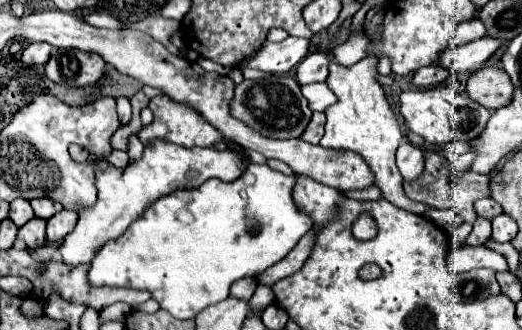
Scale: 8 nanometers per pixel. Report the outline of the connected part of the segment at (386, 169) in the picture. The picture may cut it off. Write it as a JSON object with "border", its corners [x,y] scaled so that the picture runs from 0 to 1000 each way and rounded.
{"border":[[[644,124],[632,130],[632,142],[625,148],[625,167],[632,179],[632,227],[628,227],[625,252],[628,252],[632,276],[648,294],[648,306],[625,330],[625,361],[628,361],[625,367],[625,403],[613,427],[613,439],[636,445],[636,452],[670,452],[670,458],[690,464],[701,482],[701,494],[709,500],[709,512],[716,518],[720,567],[732,573],[736,603],[743,603],[747,615],[755,615],[770,633],[812,652],[824,633],[824,621],[789,609],[785,597],[774,591],[774,573],[766,567],[770,536],[766,536],[762,506],[755,494],[755,464],[766,439],[770,403],[766,403],[762,367],[747,330],[747,312],[739,300],[736,270],[720,245],[728,179],[720,167],[705,167],[705,173],[690,179],[686,191],[659,203],[644,185],[640,142],[644,142]]]}

